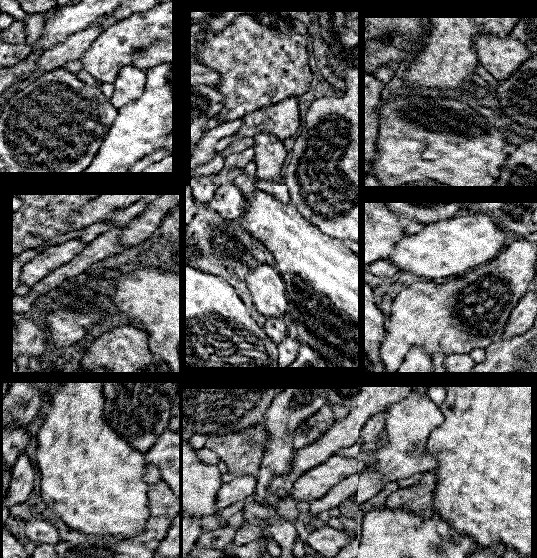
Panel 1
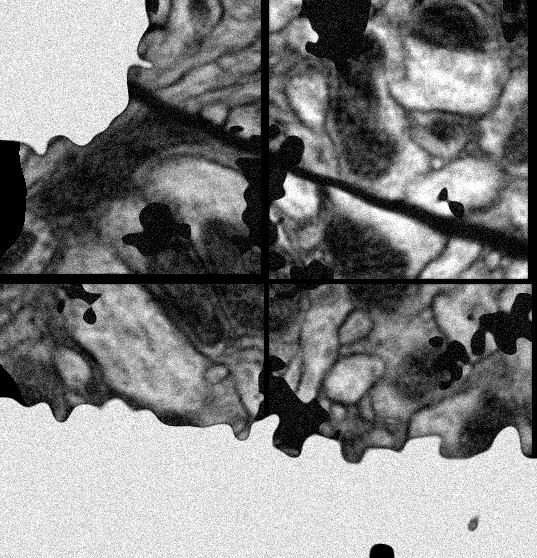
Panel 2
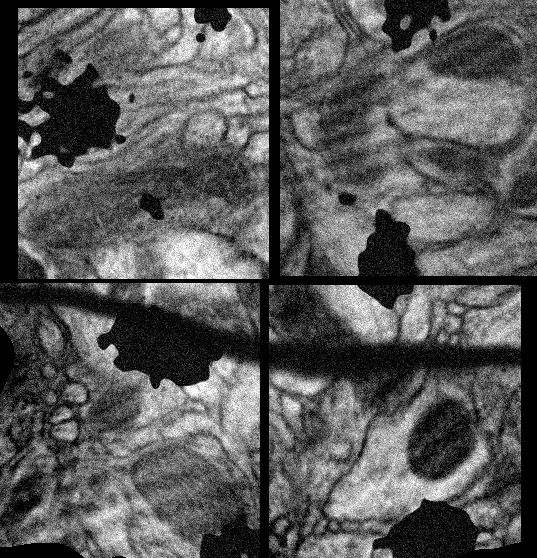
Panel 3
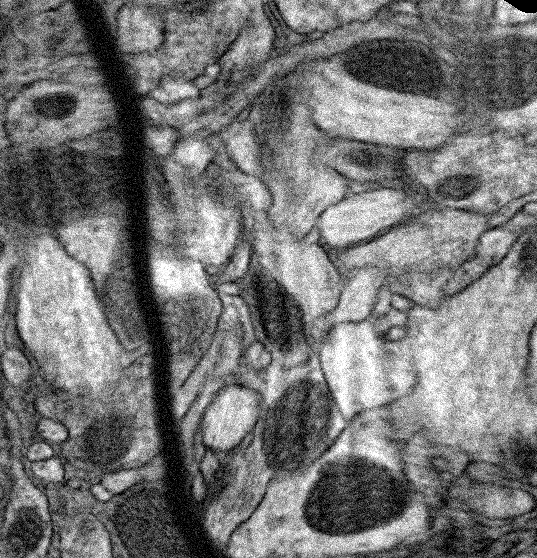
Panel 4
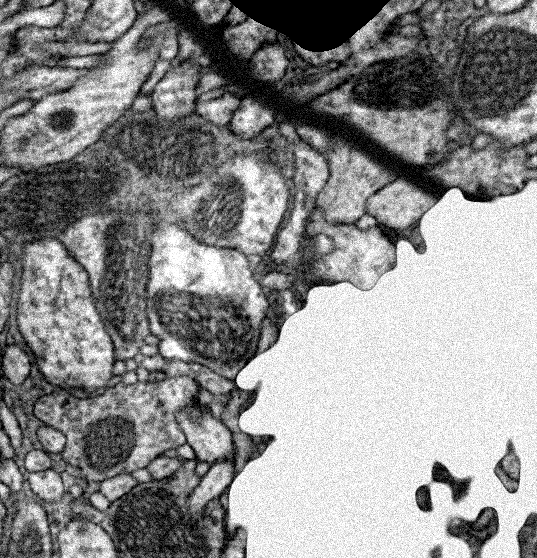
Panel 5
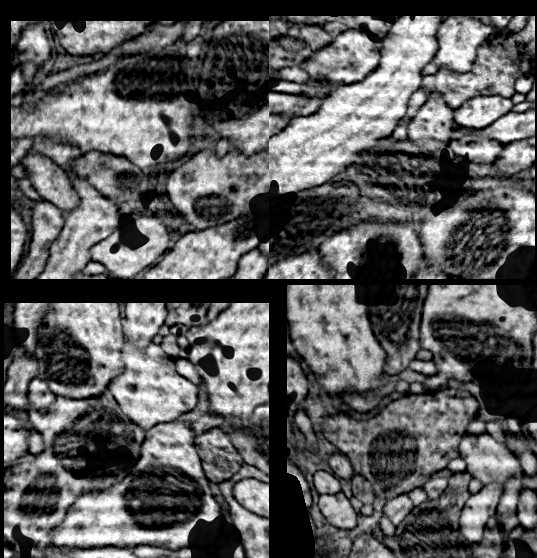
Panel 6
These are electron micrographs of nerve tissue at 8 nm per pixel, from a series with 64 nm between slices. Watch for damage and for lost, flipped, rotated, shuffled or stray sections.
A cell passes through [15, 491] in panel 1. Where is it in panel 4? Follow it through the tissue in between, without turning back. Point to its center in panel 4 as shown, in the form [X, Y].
[17, 370]

